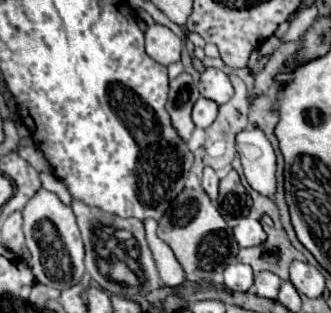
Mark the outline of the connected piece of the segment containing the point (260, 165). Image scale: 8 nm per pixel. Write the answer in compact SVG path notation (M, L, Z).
M246 129L236 135L236 149L246 181L268 199L276 195L276 153L260 129Z

